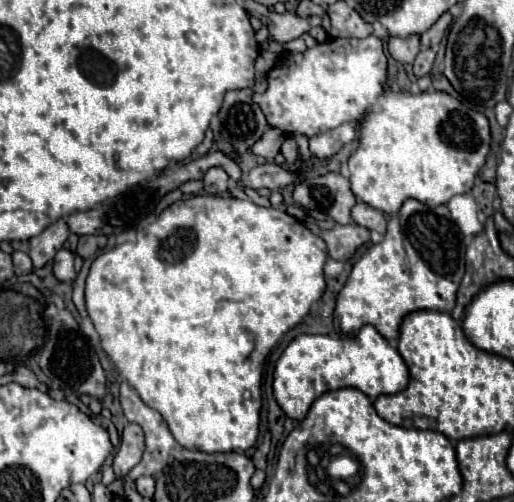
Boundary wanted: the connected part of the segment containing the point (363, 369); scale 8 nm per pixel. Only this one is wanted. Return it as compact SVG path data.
M364 326L354 338L302 334L288 344L276 362L274 398L290 418L304 420L310 404L314 404L322 392L350 386L362 390L366 396L370 396L370 400L376 400L382 394L402 392L408 380L410 374L402 356L374 326Z

